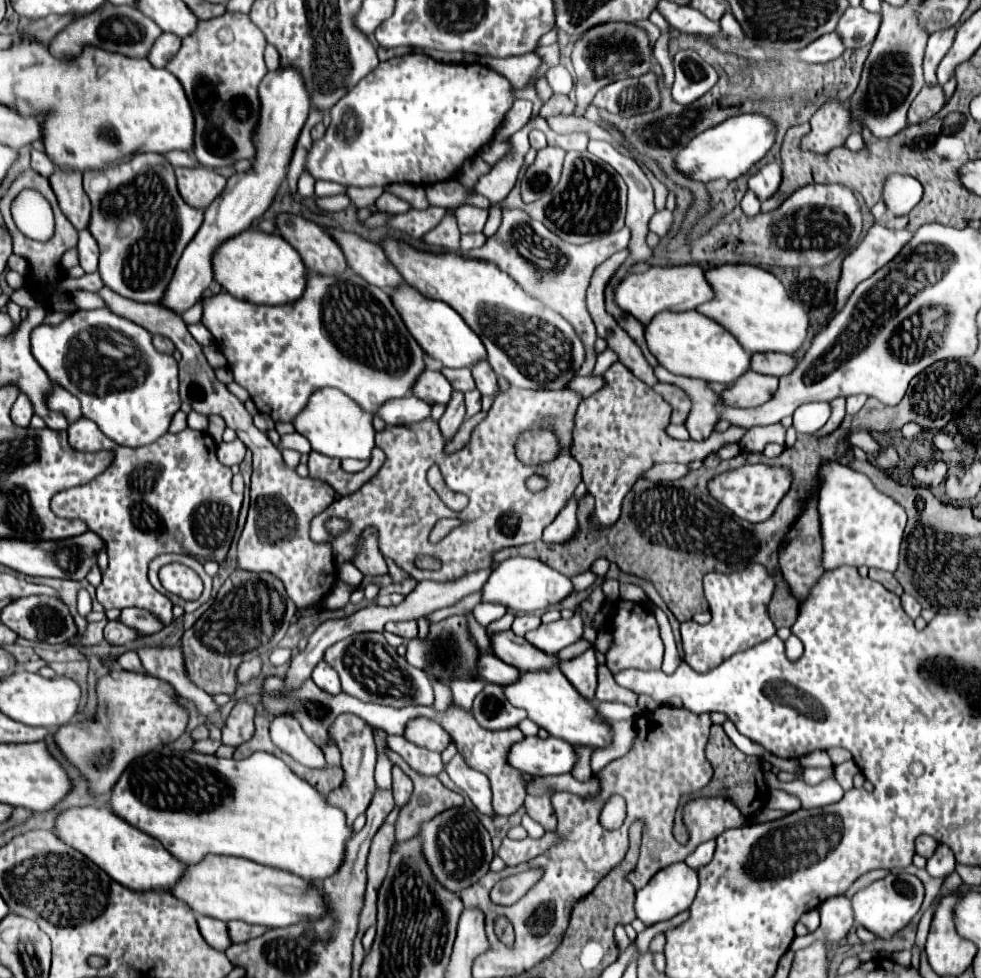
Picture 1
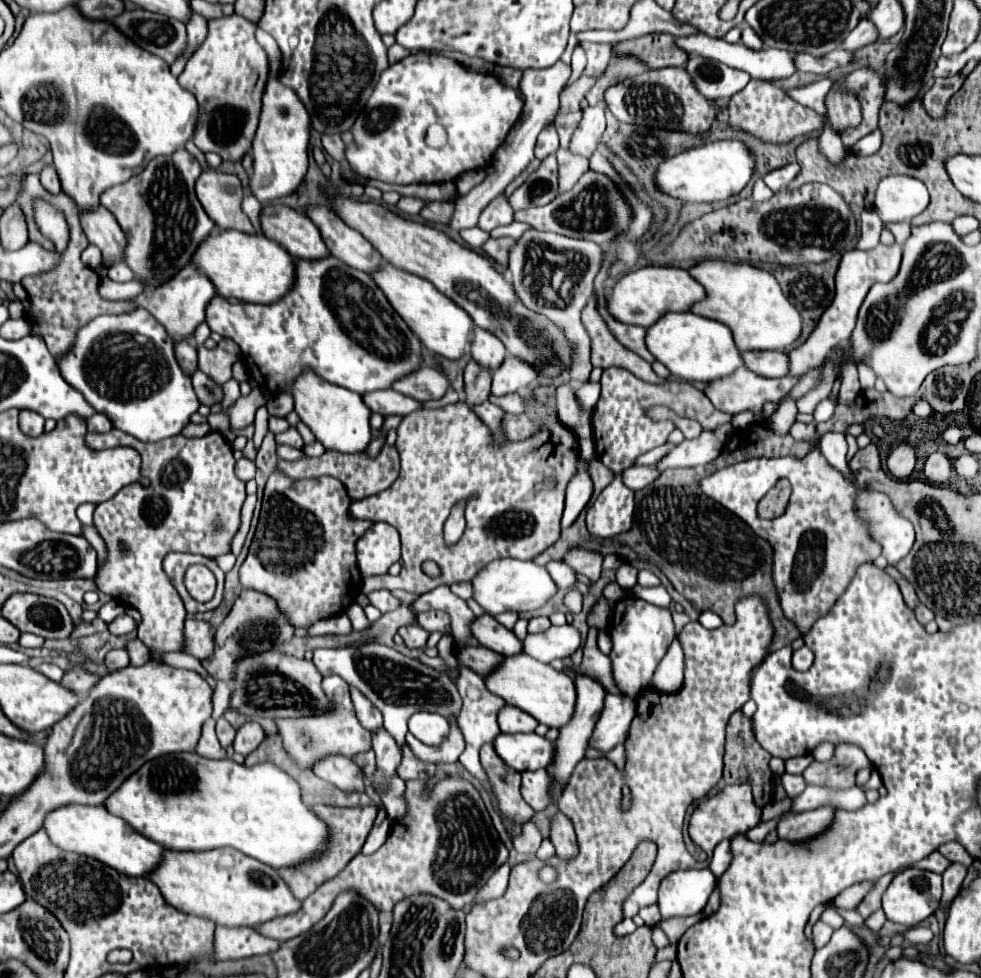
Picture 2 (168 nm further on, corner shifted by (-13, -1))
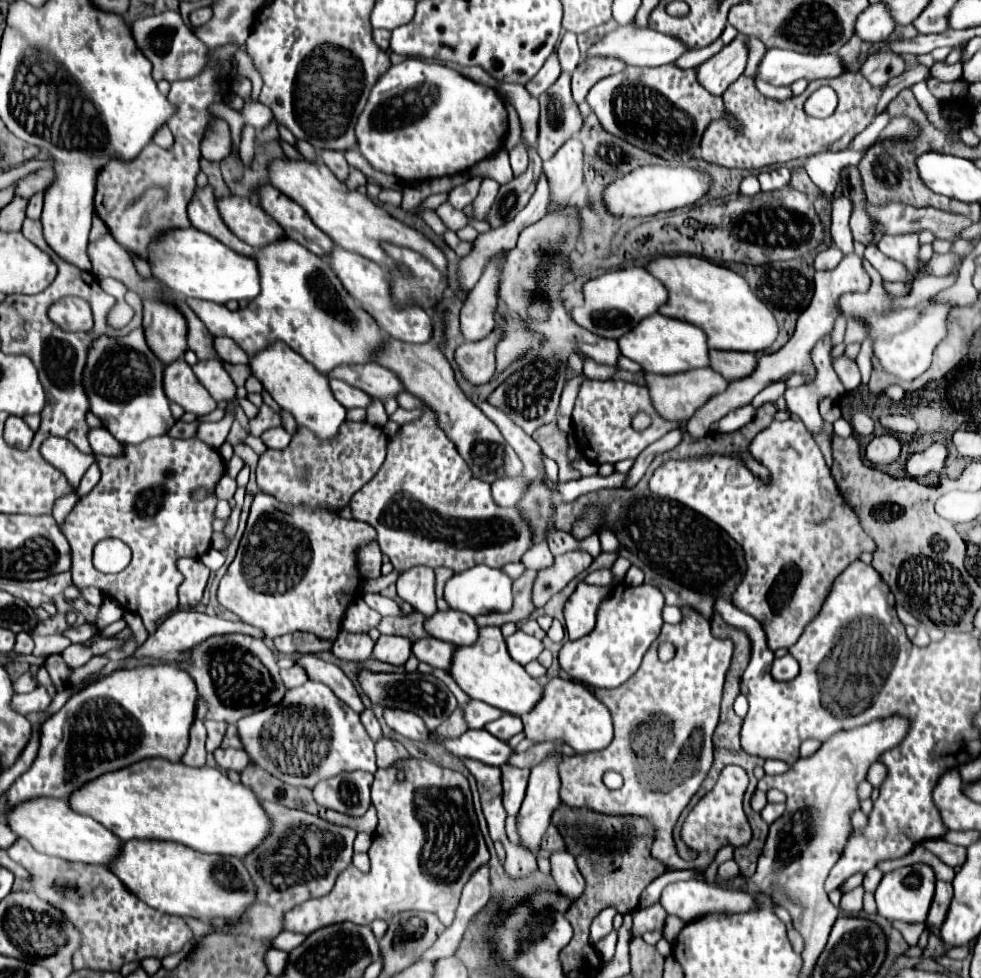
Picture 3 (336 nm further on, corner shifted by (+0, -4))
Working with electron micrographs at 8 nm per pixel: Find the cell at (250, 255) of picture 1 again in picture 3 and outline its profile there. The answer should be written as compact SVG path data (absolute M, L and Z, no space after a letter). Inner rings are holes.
M195 227L169 231L149 247L149 263L153 275L165 283L177 297L205 299L213 303L251 301L259 295L259 267L253 257L243 257L221 241Z

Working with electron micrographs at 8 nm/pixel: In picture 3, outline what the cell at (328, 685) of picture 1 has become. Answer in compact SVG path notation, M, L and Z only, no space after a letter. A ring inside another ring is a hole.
M307 681L297 689L289 689L279 705L243 717L237 727L243 749L249 753L251 761L295 787L313 789L317 781L335 777L343 771L377 771L373 743L359 715L319 681Z

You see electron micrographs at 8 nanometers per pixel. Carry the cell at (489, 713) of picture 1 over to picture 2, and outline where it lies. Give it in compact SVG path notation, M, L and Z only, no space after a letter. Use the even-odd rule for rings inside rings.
M504 706L498 714L498 724L500 724L500 730L506 732L506 734L518 734L518 732L534 732L534 728L538 726L538 722L522 712L520 708L514 708L514 706Z

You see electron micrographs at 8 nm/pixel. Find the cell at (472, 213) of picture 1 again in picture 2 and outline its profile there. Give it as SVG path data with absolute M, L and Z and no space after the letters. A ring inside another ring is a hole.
M502 192L500 196L496 196L480 214L480 222L478 222L478 228L490 232L498 226L504 226L504 224L510 224L514 218L514 210L510 208L508 204L508 198L506 194Z

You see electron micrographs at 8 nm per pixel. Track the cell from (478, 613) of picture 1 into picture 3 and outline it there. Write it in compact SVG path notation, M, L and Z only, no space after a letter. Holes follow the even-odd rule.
M481 627L477 644L457 647L449 675L459 683L459 687L469 697L517 717L529 713L541 701L541 695L545 689L537 679L533 679L523 669L523 665L519 665L509 657L507 645L499 627Z

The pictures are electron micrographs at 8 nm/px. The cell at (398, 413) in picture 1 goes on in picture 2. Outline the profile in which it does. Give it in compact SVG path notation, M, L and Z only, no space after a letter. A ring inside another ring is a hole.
M394 390L368 392L362 396L362 400L372 412L380 412L382 416L390 416L390 414L404 414L406 416L408 412L414 412L416 408L420 408L418 400L412 400L410 396L404 396Z

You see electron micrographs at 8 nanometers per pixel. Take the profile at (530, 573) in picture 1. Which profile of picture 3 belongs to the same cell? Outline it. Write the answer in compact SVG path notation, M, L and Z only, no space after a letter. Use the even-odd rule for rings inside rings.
M477 565L473 569L461 571L453 575L445 585L445 601L451 609L463 611L471 617L487 615L493 611L509 611L513 605L513 579L503 569L493 569L485 565Z

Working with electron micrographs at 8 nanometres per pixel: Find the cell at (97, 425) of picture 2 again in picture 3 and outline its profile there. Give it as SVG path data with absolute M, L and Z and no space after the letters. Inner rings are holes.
M105 427L89 429L87 439L91 443L93 453L97 453L97 455L121 455L123 453L121 443L113 435L109 435L109 431L105 431Z

